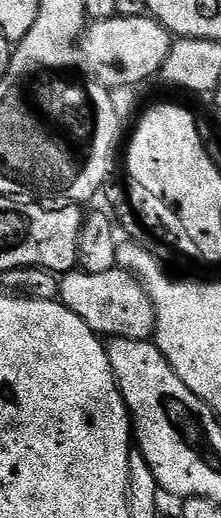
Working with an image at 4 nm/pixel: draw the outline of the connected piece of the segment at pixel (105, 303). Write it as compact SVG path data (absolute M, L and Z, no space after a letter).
M114 267L105 273L73 270L63 273L60 281L60 303L65 304L90 330L104 338L117 336L131 340L152 340L156 331L156 311L150 294L139 276Z

